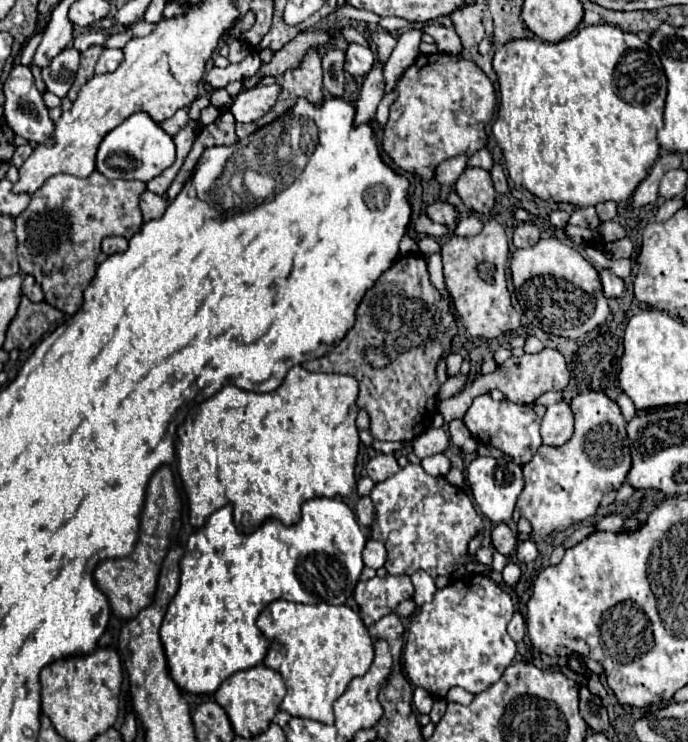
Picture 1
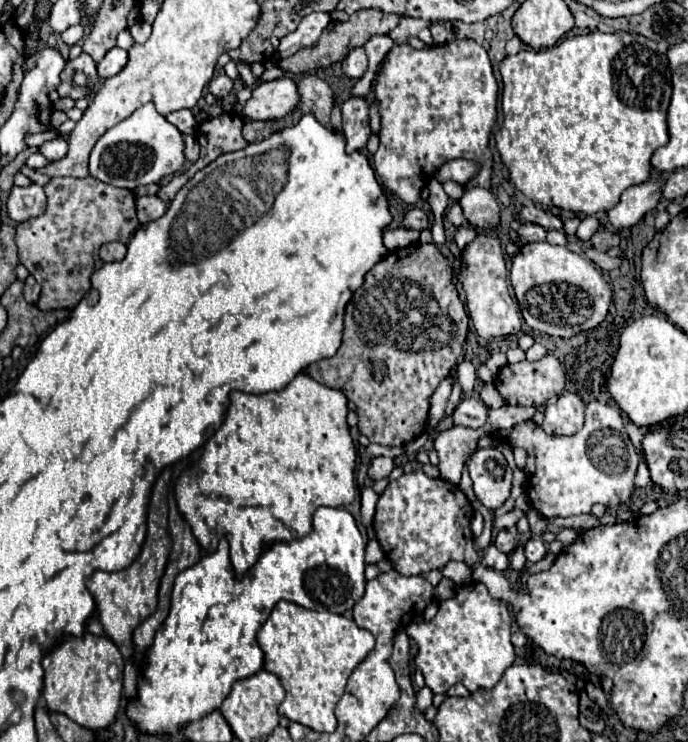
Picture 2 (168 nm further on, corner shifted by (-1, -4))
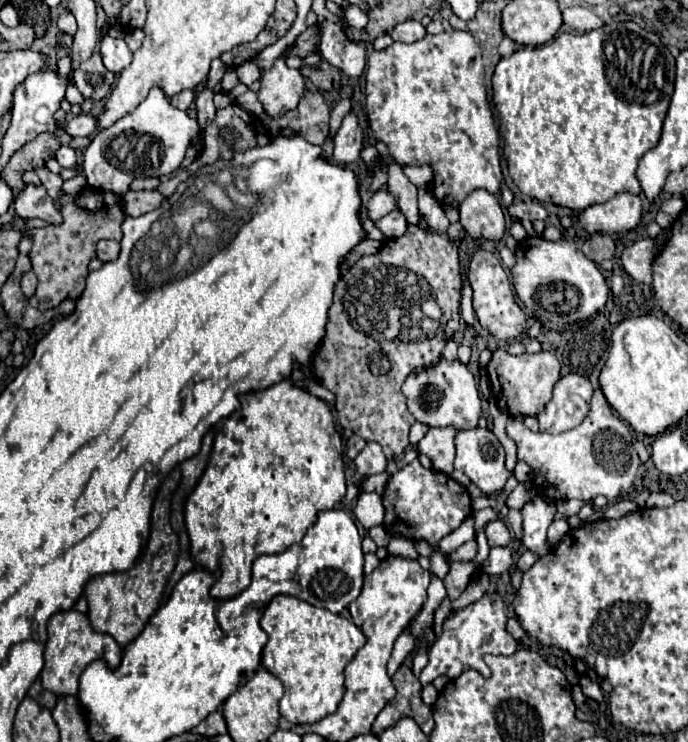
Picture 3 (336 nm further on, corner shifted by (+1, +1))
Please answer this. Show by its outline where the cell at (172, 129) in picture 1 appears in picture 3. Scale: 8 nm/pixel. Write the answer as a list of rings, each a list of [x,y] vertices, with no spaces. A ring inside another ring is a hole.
[[[183,90],[183,92],[179,92],[177,96],[171,98],[171,104],[179,110],[187,110],[187,108],[193,106],[193,100],[195,100],[195,92],[193,90]]]

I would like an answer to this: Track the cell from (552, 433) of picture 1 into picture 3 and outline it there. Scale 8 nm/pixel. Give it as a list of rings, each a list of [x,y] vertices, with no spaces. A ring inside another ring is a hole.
[[[577,372],[561,376],[553,388],[553,398],[539,416],[539,432],[559,434],[581,424],[589,412],[591,396],[593,386],[589,378]]]

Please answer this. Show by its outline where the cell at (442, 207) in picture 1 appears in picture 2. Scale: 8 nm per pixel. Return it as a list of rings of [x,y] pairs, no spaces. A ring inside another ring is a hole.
[[[415,207],[415,209],[411,209],[411,211],[405,215],[403,227],[407,227],[407,229],[417,229],[417,231],[429,229],[429,217],[427,217],[427,213],[425,213],[421,207]]]

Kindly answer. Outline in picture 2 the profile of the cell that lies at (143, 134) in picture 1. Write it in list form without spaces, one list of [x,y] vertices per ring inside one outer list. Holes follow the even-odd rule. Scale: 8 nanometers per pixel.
[[[147,103],[125,121],[111,127],[95,143],[89,159],[89,175],[103,183],[133,191],[139,185],[159,183],[161,177],[179,171],[183,161],[183,135],[155,111],[153,103]]]

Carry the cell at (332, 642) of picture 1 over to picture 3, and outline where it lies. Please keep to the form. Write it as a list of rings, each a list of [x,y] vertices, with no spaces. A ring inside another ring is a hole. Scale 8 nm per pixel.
[[[275,596],[263,612],[261,628],[269,640],[263,648],[263,666],[285,686],[281,716],[291,724],[311,724],[333,714],[345,692],[345,666],[365,644],[365,634],[341,614],[315,608],[295,596]]]

